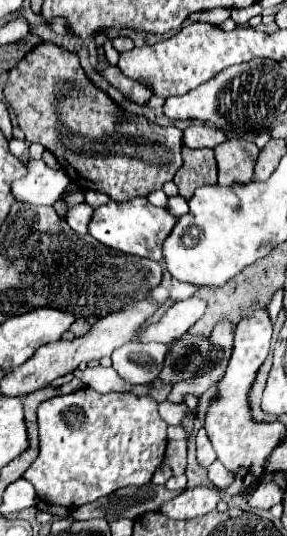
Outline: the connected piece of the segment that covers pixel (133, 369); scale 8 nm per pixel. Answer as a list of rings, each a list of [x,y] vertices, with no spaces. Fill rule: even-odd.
[[[127,342],[125,346],[117,348],[111,354],[113,368],[123,380],[131,384],[149,384],[161,374],[167,350],[169,348],[165,344],[157,342],[151,344]]]

